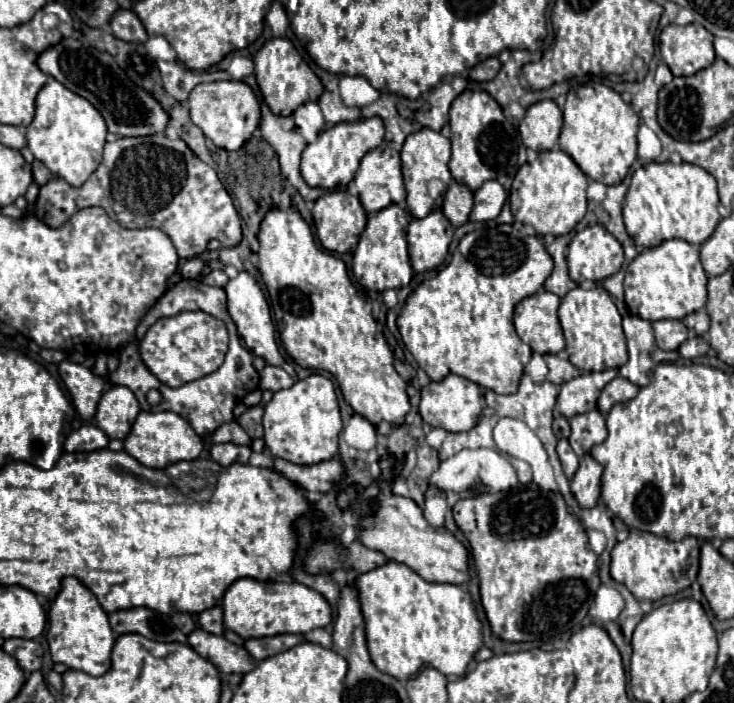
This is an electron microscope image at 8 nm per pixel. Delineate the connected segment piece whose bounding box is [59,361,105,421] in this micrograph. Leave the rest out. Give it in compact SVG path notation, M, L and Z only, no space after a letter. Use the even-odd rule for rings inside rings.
M71 361L59 363L59 377L63 379L67 391L71 393L75 409L81 415L81 419L91 421L95 417L97 403L105 389L105 381L93 375L87 367Z

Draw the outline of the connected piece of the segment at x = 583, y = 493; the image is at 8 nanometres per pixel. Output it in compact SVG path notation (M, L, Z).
M585 455L581 459L579 469L577 469L575 477L571 479L571 493L577 499L579 507L589 509L599 503L601 473L603 473L603 467L591 455Z

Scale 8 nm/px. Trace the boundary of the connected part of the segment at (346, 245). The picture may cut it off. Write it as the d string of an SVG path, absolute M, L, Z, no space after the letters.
M331 191L315 201L313 221L327 251L347 253L359 241L367 215L357 197L347 191Z

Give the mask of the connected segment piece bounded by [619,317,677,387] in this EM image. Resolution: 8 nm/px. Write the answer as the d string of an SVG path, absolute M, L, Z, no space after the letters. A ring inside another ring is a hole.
M625 317L623 331L627 337L629 361L619 369L619 375L635 383L637 387L645 387L649 383L649 371L663 361L677 361L675 355L661 351L655 345L651 323L639 317Z

